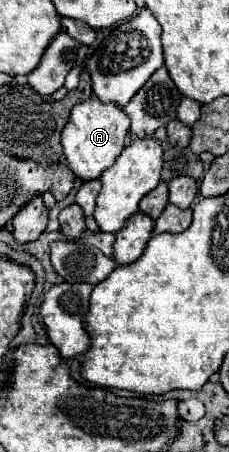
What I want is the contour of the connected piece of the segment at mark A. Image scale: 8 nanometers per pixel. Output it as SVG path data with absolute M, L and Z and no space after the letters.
M88 98L76 104L62 130L64 156L68 160L70 170L76 174L76 178L92 180L98 178L106 168L110 168L120 156L120 152L124 150L128 128L130 128L128 116L124 116L122 106L118 104L104 104L98 98Z

